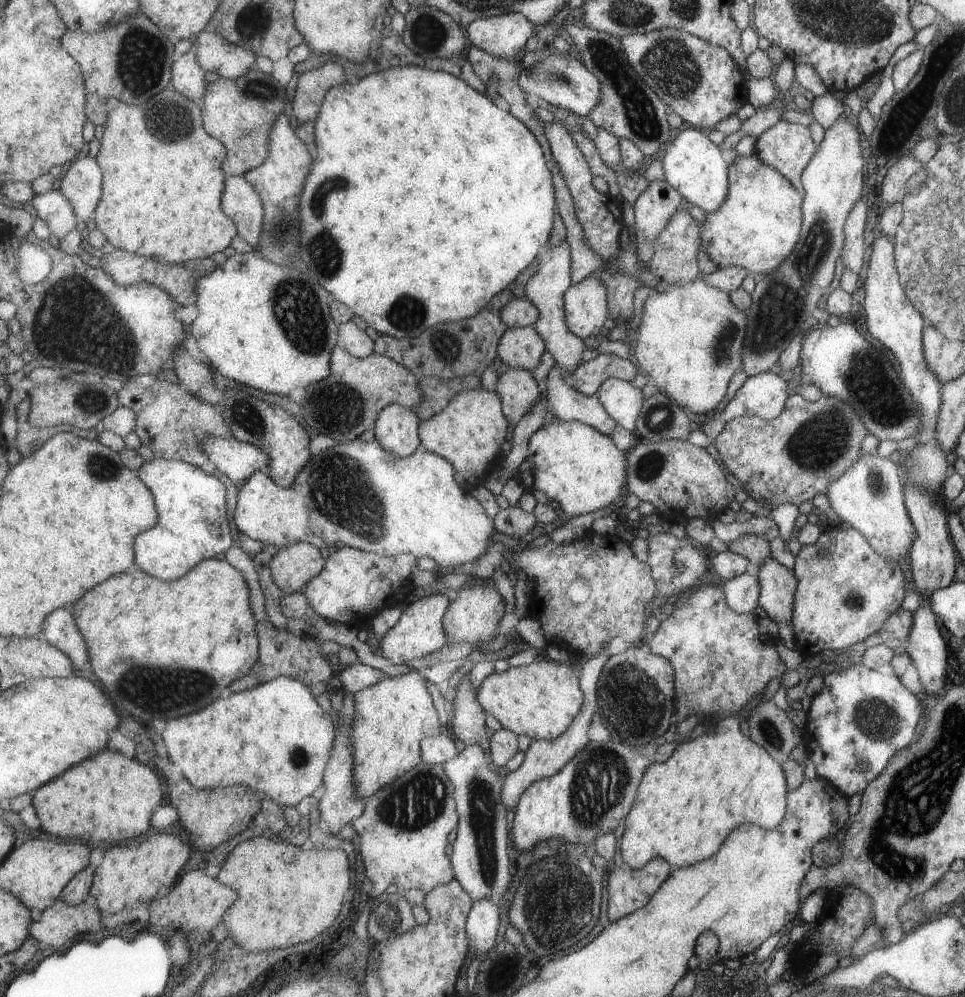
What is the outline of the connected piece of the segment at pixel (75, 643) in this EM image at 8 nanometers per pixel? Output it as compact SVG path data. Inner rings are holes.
M63 608L53 612L53 616L49 616L49 620L45 622L42 632L47 641L71 657L76 670L83 668L89 662L89 646L77 628L71 610Z

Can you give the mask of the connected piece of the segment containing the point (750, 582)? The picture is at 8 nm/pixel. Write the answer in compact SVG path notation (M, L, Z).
M741 573L721 584L726 604L733 612L748 613L758 605L759 585L756 576Z

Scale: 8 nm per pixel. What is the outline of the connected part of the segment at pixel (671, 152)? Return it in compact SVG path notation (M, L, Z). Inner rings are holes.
M690 127L681 130L676 138L666 145L664 151L665 154L660 158L664 182L676 188L687 205L697 206L705 214L716 211L728 194L727 162L723 160L719 146L713 146L699 130Z

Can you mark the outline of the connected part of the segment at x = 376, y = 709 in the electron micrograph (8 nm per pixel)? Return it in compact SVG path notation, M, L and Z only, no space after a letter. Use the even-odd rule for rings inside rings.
M411 670L402 678L387 677L372 687L354 693L356 713L350 739L353 743L353 772L357 797L367 800L375 792L382 790L384 786L417 768L423 761L422 743L424 738L440 735L447 729L441 722L440 712L437 710L428 682L422 672Z

